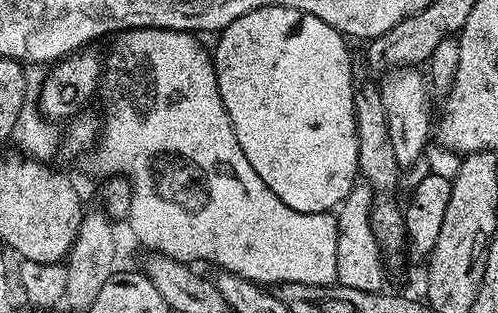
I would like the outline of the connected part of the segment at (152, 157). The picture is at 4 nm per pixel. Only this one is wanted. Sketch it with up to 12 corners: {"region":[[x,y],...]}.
{"region":[[124,30],[94,147],[148,251],[336,285],[253,172],[186,30]]}

